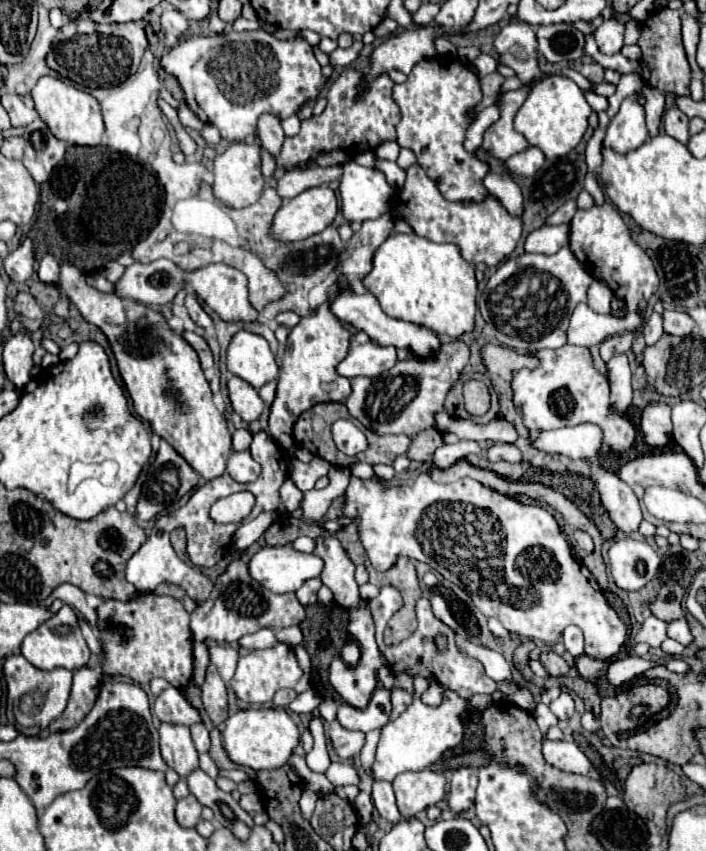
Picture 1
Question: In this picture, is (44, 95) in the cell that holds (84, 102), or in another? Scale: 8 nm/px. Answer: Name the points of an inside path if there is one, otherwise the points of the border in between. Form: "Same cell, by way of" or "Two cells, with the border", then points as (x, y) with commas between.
Same cell, by way of (48, 91)

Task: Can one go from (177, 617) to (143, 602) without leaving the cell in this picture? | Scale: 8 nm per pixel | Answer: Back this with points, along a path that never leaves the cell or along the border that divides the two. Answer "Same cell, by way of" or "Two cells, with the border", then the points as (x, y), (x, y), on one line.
Same cell, by way of (155, 618)

